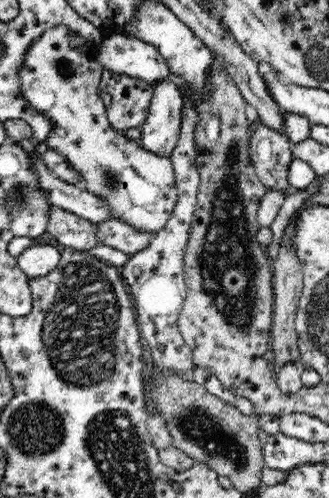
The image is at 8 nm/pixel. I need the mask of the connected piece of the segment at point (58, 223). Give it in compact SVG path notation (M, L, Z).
M60 207L48 210L48 224L46 232L52 234L60 244L60 247L72 247L79 251L90 250L100 246L98 241L98 225L76 216Z

